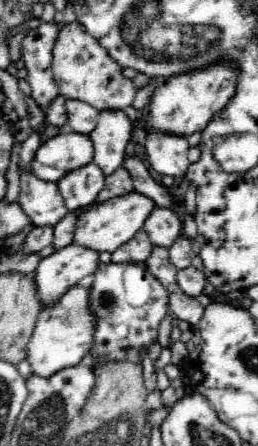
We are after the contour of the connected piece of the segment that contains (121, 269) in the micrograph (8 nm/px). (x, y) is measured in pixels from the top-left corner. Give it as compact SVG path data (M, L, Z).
M103 259L93 273L94 280L88 291L88 311L94 318L92 345L82 363L88 369L94 371L100 367L100 363L122 363L128 357L130 349L147 351L150 345L157 343L158 333L164 321L169 321L172 316L170 311L170 297L166 286L152 274L145 262L112 263L109 259Z

